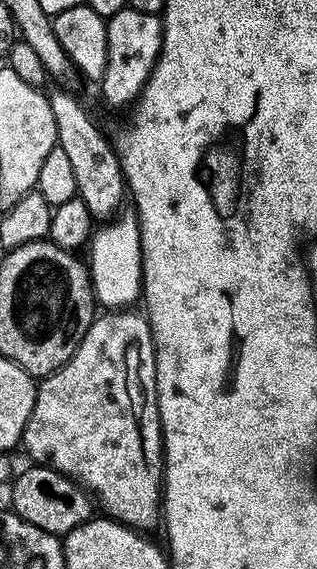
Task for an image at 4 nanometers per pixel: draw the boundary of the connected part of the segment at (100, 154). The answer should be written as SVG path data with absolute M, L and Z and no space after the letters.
M56 87L56 90L48 97L50 111L54 111L56 144L62 151L66 151L66 159L70 159L70 167L74 170L76 196L82 199L82 203L86 203L92 218L111 218L121 208L119 207L120 200L123 197L125 200L126 197L124 173L120 170L120 160L113 146L112 149L108 146L107 141L100 134L87 111L80 106L75 95L67 93L64 89L67 88Z

